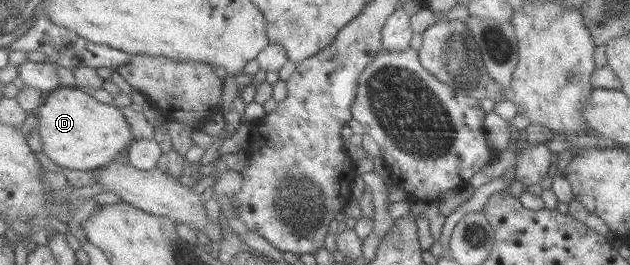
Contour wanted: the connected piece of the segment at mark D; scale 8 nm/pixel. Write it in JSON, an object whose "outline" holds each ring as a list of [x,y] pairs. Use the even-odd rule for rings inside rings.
{"outline":[[[59,87],[55,92],[48,93],[36,116],[44,154],[54,164],[70,170],[104,168],[117,155],[129,152],[135,141],[132,126],[121,109],[113,103],[101,103],[81,89]]]}

